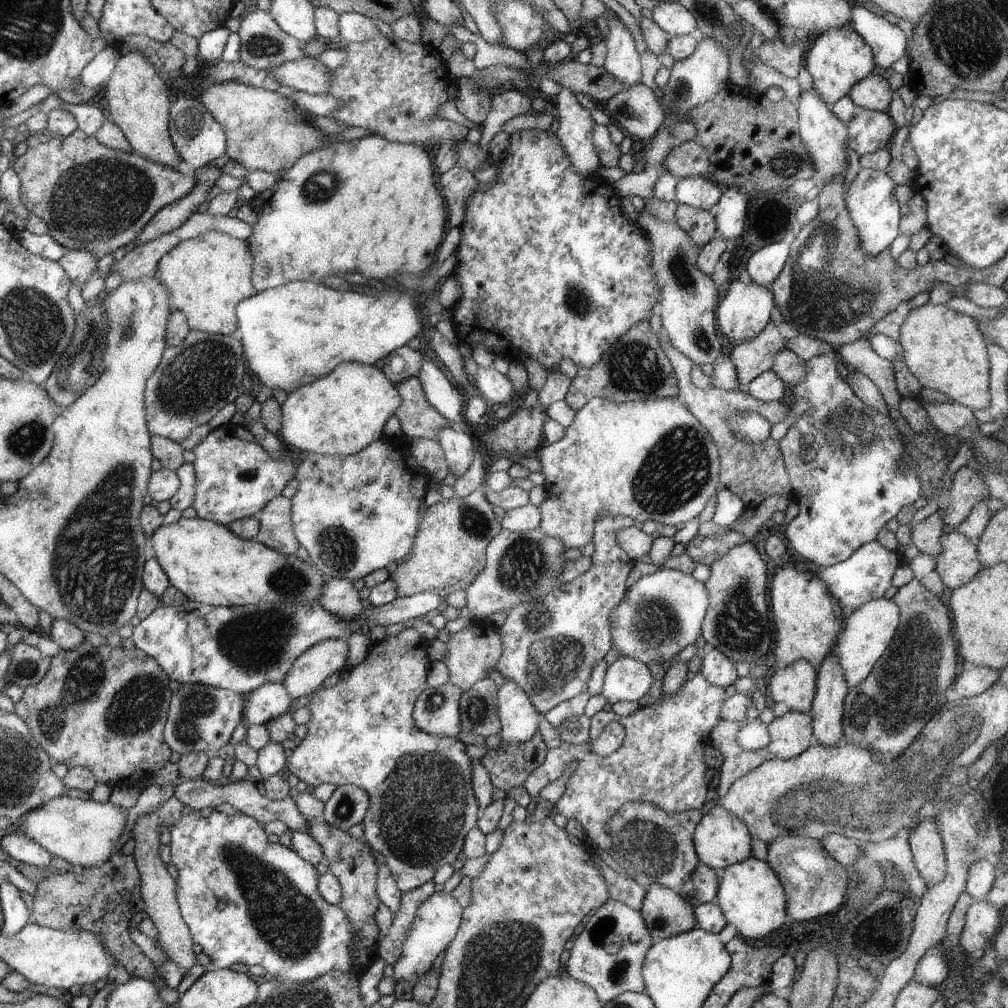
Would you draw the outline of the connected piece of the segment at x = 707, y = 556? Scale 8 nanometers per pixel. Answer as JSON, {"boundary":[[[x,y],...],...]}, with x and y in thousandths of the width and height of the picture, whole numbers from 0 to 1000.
{"boundary":[[[721,526],[713,532],[701,532],[701,534],[695,534],[695,532],[689,532],[686,538],[682,538],[682,550],[688,558],[693,558],[693,560],[701,560],[705,562],[709,556],[713,556],[715,552],[719,552],[725,544],[733,542],[733,540],[739,540],[741,534],[735,530],[735,528],[729,528],[729,526]]]}

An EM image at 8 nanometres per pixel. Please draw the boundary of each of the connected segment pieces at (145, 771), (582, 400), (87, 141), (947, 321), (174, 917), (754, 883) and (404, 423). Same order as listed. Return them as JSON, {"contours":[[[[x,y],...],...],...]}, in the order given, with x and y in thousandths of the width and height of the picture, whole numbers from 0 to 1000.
{"contours":[[[[82,635],[74,645],[59,645],[59,649],[51,653],[45,673],[23,685],[21,694],[15,698],[15,708],[23,712],[37,738],[53,756],[61,756],[68,764],[76,760],[86,762],[94,768],[96,776],[110,782],[132,782],[140,778],[142,772],[152,770],[154,764],[162,762],[170,750],[170,742],[162,732],[168,694],[172,690],[166,677],[166,667],[154,653],[142,649],[142,645],[126,645],[122,641],[112,643],[108,639],[92,643],[86,635]]],[[[636,319],[622,327],[586,365],[572,365],[572,373],[566,377],[561,399],[566,407],[576,407],[586,395],[600,395],[610,401],[636,399],[650,395],[670,395],[674,393],[672,375],[668,361],[660,353],[654,335],[646,329],[644,319]]],[[[78,127],[68,133],[68,135],[53,135],[53,133],[47,133],[47,131],[41,131],[41,133],[25,133],[25,139],[27,139],[27,149],[19,155],[19,157],[11,157],[11,167],[13,171],[19,175],[21,179],[21,202],[35,214],[39,214],[47,226],[49,226],[49,234],[53,238],[57,238],[61,244],[64,244],[66,248],[88,248],[92,250],[98,258],[104,254],[104,252],[112,252],[116,246],[130,246],[130,238],[136,236],[136,232],[142,228],[142,224],[158,210],[162,208],[164,204],[170,204],[170,200],[178,200],[180,196],[184,196],[186,192],[189,192],[191,185],[193,185],[193,175],[182,175],[174,169],[170,169],[168,165],[160,165],[160,163],[154,163],[150,159],[144,159],[142,155],[130,151],[130,153],[124,153],[124,151],[116,151],[116,149],[110,149],[106,145],[102,145],[94,135],[86,135],[84,131],[80,131]]],[[[916,302],[904,308],[894,321],[892,339],[898,363],[914,385],[930,387],[965,409],[981,405],[981,349],[979,335],[973,331],[969,317],[943,308],[939,302]]],[[[168,792],[164,796],[160,796],[154,804],[146,806],[146,808],[140,808],[134,817],[132,817],[132,823],[130,823],[130,833],[134,833],[134,843],[132,843],[132,851],[136,855],[136,863],[138,863],[138,869],[140,869],[140,891],[142,891],[142,905],[146,907],[148,913],[152,913],[152,917],[156,919],[158,923],[158,931],[156,931],[156,937],[160,938],[160,942],[166,946],[168,954],[174,954],[178,956],[184,964],[193,958],[193,948],[189,944],[189,938],[191,938],[191,931],[188,927],[188,921],[184,919],[182,911],[180,911],[180,905],[178,905],[178,897],[176,897],[176,889],[174,889],[174,873],[166,867],[166,859],[158,853],[158,847],[156,847],[156,841],[158,841],[158,819],[162,817],[166,823],[180,812],[180,808],[186,806],[184,800],[176,794],[176,792]]],[[[747,849],[721,859],[713,869],[713,883],[709,895],[695,897],[688,901],[691,921],[701,923],[703,927],[713,927],[721,917],[731,921],[733,931],[755,931],[767,927],[781,915],[781,891],[773,869],[765,863],[765,859],[757,853],[749,853]]],[[[416,375],[400,377],[392,385],[400,397],[396,407],[392,407],[392,413],[398,419],[398,431],[406,437],[434,438],[436,427],[445,425],[445,419],[424,399]]]]}

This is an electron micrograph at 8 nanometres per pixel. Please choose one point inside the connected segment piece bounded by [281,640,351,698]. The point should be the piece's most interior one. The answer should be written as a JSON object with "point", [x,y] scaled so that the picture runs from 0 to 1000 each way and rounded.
{"point":[312,661]}

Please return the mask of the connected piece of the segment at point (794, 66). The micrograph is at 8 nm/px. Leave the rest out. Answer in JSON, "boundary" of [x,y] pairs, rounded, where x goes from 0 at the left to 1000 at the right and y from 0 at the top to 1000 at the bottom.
{"boundary":[[[771,36],[769,42],[759,40],[755,46],[751,46],[747,50],[747,56],[751,56],[753,62],[757,62],[759,65],[789,79],[793,65],[797,65],[797,52],[799,50],[795,50],[795,48],[781,48],[777,44],[775,36]]]}

